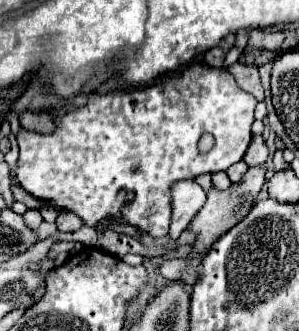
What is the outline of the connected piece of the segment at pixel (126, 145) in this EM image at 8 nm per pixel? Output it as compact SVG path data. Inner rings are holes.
M195 62L169 76L167 80L155 82L149 88L133 92L91 94L89 102L83 108L63 116L53 114L57 130L49 136L21 130L17 134L17 178L29 194L41 200L49 200L63 210L75 212L87 226L97 226L99 220L113 216L149 232L151 236L165 236L169 232L171 220L169 186L175 180L195 178L203 172L213 174L219 170L227 170L231 164L239 162L251 142L255 106L257 100L237 86L229 70L217 70ZM203 132L209 132L215 138L215 146L209 154L197 152L197 142ZM127 192L135 194L129 206L125 206Z

